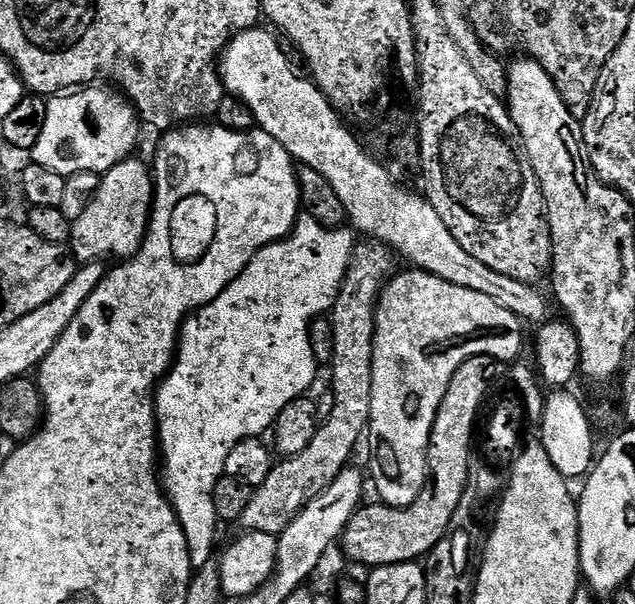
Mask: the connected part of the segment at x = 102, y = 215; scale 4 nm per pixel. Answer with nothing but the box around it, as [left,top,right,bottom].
[69,159,153,262]

